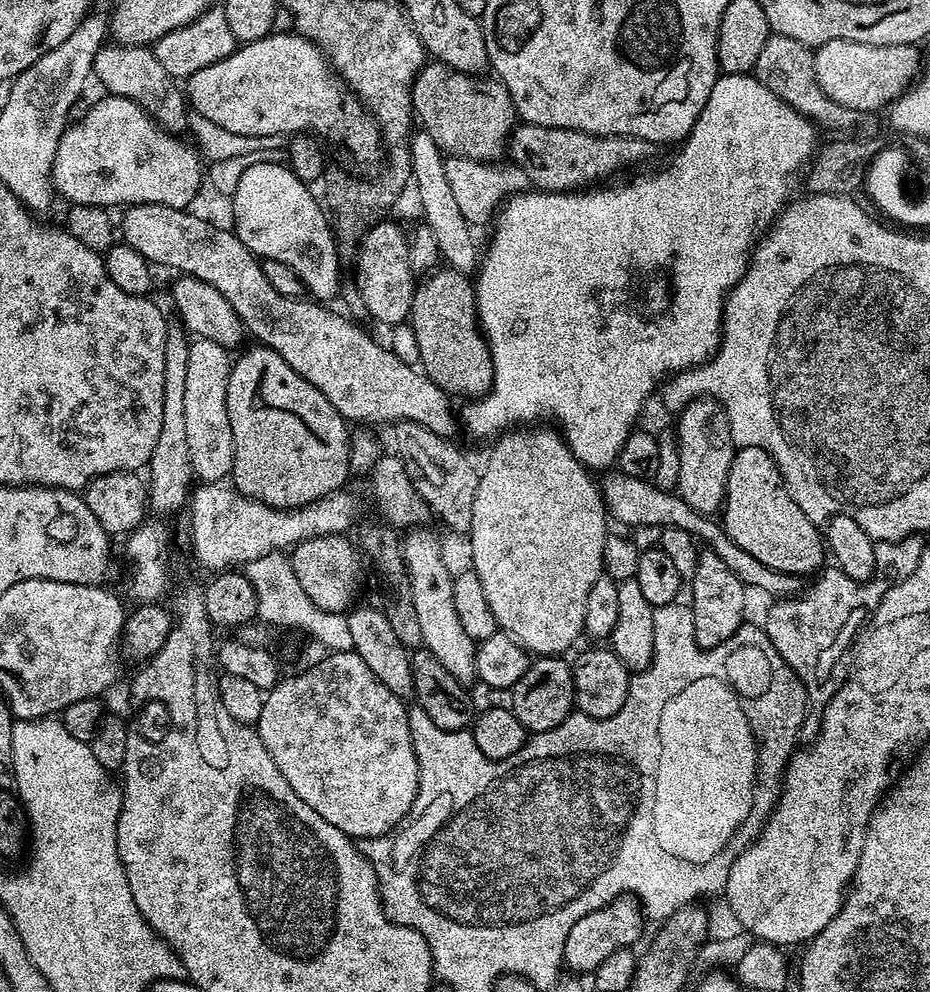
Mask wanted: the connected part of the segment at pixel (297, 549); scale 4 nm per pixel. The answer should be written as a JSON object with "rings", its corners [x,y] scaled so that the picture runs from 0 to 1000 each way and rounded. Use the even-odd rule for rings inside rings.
{"rings":[[[370,538],[333,542],[317,549],[312,556],[316,583],[320,583],[320,591],[325,591],[329,603],[333,603],[333,607],[338,607],[338,611],[348,617],[373,618],[384,608],[389,560],[384,549],[380,545],[378,549],[374,542]]]}

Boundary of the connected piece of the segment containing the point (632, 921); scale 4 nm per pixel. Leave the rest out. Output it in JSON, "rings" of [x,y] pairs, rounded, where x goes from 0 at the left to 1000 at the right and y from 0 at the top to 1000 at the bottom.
{"rings":[[[677,902],[658,907],[652,913],[630,921],[630,925],[622,925],[622,929],[617,929],[613,942],[609,942],[606,951],[605,971],[609,973],[610,979],[612,976],[615,979],[612,981],[615,982],[624,982],[619,980],[640,981],[641,976],[647,974],[647,970],[652,970],[652,966],[656,966],[656,962],[670,956],[680,956],[683,948],[691,942],[692,931],[695,932],[692,916],[689,915],[687,907]]]}

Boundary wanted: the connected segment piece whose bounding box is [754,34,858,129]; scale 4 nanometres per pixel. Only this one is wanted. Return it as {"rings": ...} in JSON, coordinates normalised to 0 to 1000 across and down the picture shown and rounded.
{"rings":[[[830,34],[827,35],[824,46],[819,46],[819,54],[815,54],[811,76],[828,91],[832,91],[832,95],[837,95],[841,103],[858,111],[858,115],[862,115],[883,130],[914,128],[919,121],[923,121],[922,114],[915,113],[910,107],[901,107],[901,103],[888,99],[884,87],[880,87],[875,71],[876,61],[874,49],[868,44],[854,42],[854,38]]]}

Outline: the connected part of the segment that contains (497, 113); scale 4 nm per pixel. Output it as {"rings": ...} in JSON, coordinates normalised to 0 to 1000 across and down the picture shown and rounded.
{"rings":[[[472,63],[457,64],[443,85],[443,112],[451,128],[467,139],[473,152],[482,157],[530,164],[544,153],[546,138],[557,124],[548,91],[539,81],[520,75],[489,73]]]}

